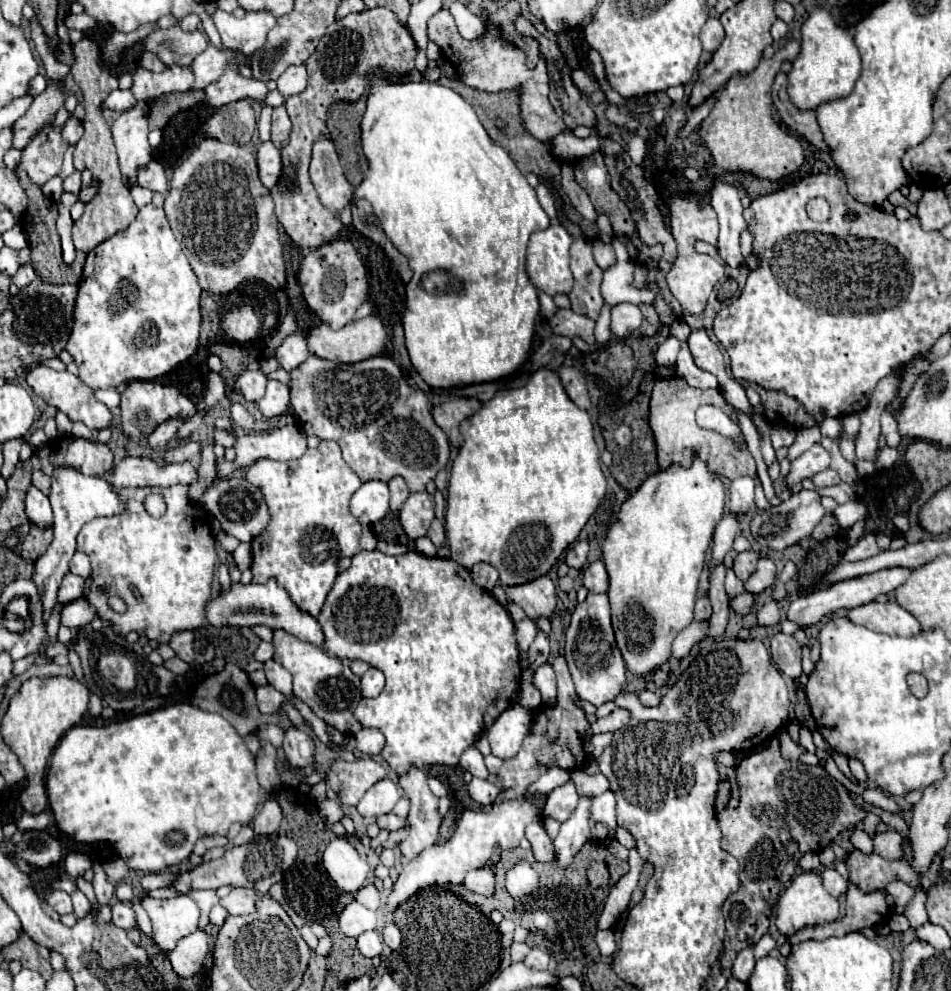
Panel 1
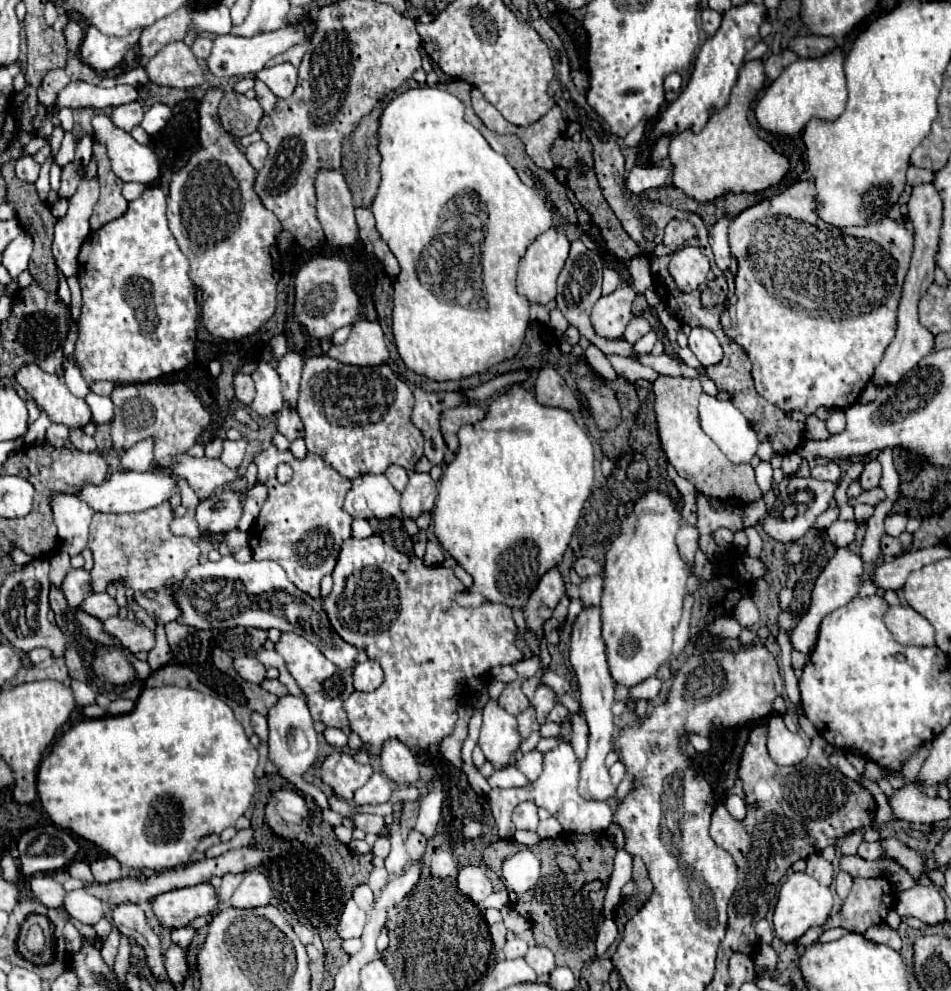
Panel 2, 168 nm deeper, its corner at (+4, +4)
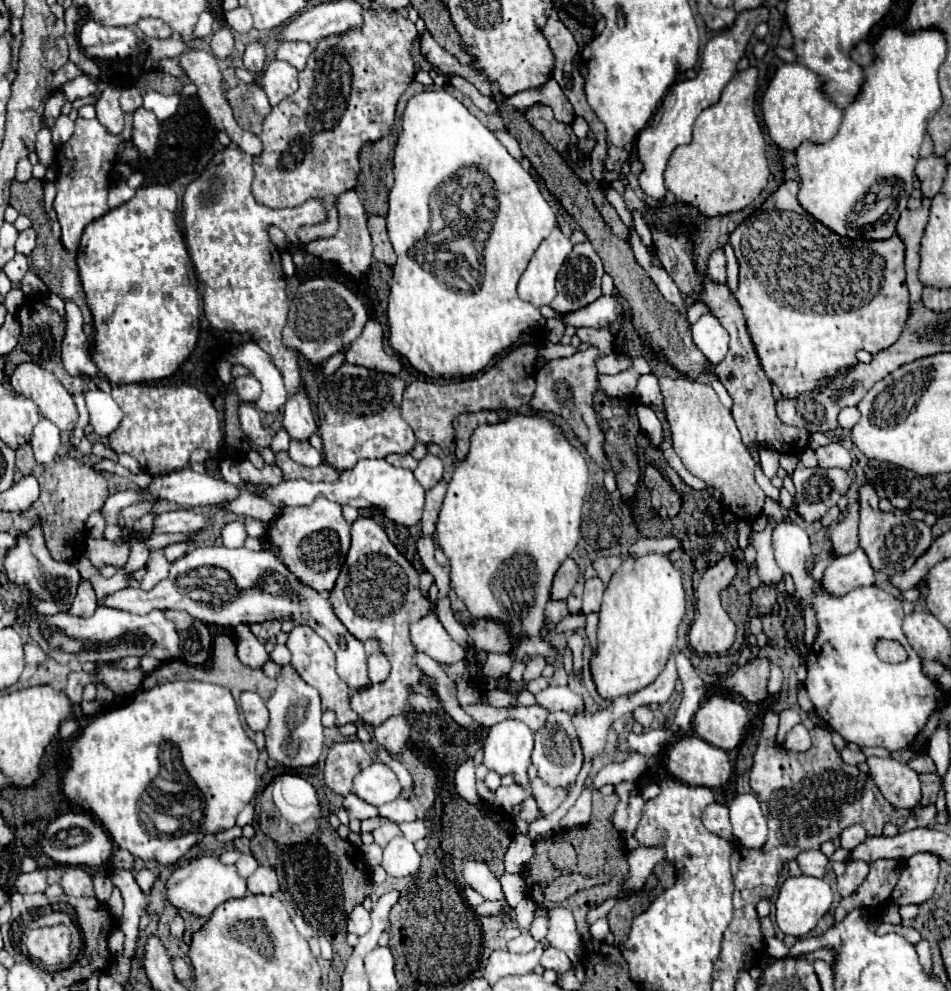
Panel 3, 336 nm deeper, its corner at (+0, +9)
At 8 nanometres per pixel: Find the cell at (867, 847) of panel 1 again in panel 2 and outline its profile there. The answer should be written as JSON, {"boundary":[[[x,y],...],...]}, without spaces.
{"boundary":[[[862,841],[860,847],[858,847],[858,855],[866,861],[874,861],[878,857],[884,857],[882,855],[882,849],[880,849],[880,843],[868,843],[868,841]]]}

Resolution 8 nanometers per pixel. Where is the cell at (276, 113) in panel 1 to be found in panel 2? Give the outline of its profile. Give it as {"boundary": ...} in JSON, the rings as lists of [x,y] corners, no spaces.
{"boundary":[[[256,79],[256,93],[258,93],[258,101],[260,101],[260,105],[262,105],[262,109],[264,109],[264,115],[268,115],[272,109],[274,109],[274,105],[276,105],[276,95],[262,83],[262,81],[258,81]]]}

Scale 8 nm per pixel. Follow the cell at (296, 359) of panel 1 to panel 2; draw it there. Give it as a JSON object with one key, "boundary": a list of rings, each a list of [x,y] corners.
{"boundary":[[[288,349],[276,365],[276,371],[282,379],[282,393],[284,393],[284,399],[290,403],[290,407],[296,407],[296,395],[298,395],[298,387],[300,387],[302,365],[304,365],[304,359],[294,349]]]}

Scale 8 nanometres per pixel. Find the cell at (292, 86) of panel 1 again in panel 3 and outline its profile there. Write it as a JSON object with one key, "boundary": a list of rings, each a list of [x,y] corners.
{"boundary":[[[272,60],[262,72],[262,90],[266,92],[272,106],[292,96],[298,88],[298,72],[288,62]]]}

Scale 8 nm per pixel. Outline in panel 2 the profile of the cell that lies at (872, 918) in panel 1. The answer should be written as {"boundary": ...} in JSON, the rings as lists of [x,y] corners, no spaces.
{"boundary":[[[856,877],[854,879],[854,885],[852,885],[852,889],[850,889],[850,895],[846,897],[846,901],[844,901],[844,905],[842,905],[842,909],[834,915],[834,917],[830,917],[826,923],[824,923],[824,927],[814,927],[814,929],[810,929],[806,935],[802,935],[798,941],[794,941],[796,945],[812,945],[812,943],[816,943],[818,941],[818,937],[824,933],[824,929],[830,929],[830,927],[846,927],[848,931],[866,931],[868,927],[872,927],[872,925],[878,925],[878,923],[884,923],[884,919],[886,919],[886,915],[888,915],[888,911],[892,909],[892,905],[894,905],[894,895],[892,895],[892,887],[890,887],[890,883],[884,879],[884,877],[876,877],[876,879],[860,879],[860,877]]]}

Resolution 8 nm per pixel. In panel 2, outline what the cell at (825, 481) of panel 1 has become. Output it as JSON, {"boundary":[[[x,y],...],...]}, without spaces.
{"boundary":[[[828,463],[828,465],[816,465],[812,469],[812,477],[820,479],[820,481],[832,481],[838,483],[842,477],[842,469],[838,463]]]}

